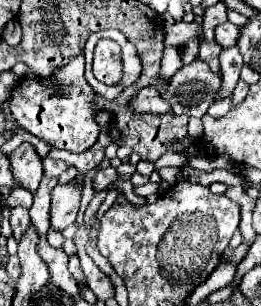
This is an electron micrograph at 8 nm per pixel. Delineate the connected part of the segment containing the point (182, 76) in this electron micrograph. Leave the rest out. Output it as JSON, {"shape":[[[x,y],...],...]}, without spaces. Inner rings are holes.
{"shape":[[[197,59],[171,77],[161,97],[173,107],[175,115],[203,117],[221,91],[221,81],[221,73],[211,71],[205,61]]]}

